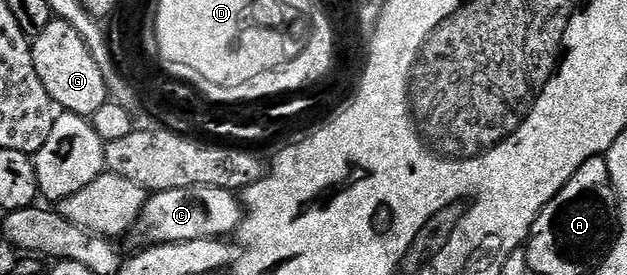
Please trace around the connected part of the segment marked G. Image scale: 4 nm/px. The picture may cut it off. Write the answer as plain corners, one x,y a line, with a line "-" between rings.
52,20
44,32
40,32
32,42
34,47
34,63
36,76
40,76
40,84
52,96
55,107
67,114
78,114
81,118
90,118
108,100
108,91
104,72
100,72
100,64
92,60
92,52
88,52
88,44
80,40
80,32
72,28
72,24

